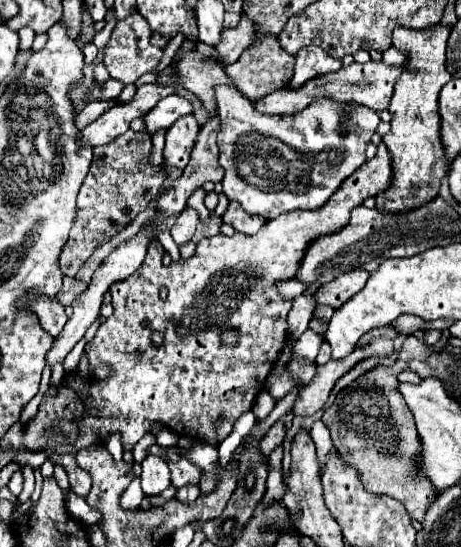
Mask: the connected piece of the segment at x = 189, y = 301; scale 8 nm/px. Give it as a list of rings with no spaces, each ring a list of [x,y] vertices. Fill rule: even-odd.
[[[381,142],[377,146],[375,158],[367,160],[357,172],[353,172],[353,176],[349,176],[349,180],[345,180],[345,184],[341,184],[341,188],[333,194],[333,198],[329,198],[329,202],[319,210],[313,212],[293,210],[281,214],[275,220],[267,220],[261,226],[261,230],[253,236],[235,232],[233,236],[217,234],[213,238],[203,238],[197,244],[195,256],[191,260],[187,262],[181,260],[169,266],[163,266],[165,250],[158,240],[154,240],[149,245],[141,268],[137,268],[137,272],[133,272],[129,278],[111,286],[109,292],[113,296],[115,312],[99,326],[95,338],[85,346],[85,352],[89,356],[89,370],[107,362],[113,368],[113,376],[107,380],[81,380],[79,372],[71,372],[63,376],[63,382],[57,388],[57,392],[47,390],[37,416],[25,426],[25,438],[23,438],[25,448],[35,452],[43,450],[39,442],[43,430],[57,424],[61,434],[45,450],[51,450],[49,456],[53,464],[61,464],[67,470],[71,490],[79,496],[87,496],[91,490],[91,478],[85,470],[77,466],[75,456],[65,452],[69,444],[77,448],[105,444],[113,432],[121,432],[125,450],[131,450],[147,434],[151,422],[161,422],[169,430],[175,430],[175,434],[179,436],[203,440],[209,444],[219,444],[221,440],[225,440],[233,430],[233,422],[239,418],[239,414],[251,410],[255,396],[263,390],[265,378],[273,370],[273,364],[287,340],[287,312],[291,308],[291,302],[283,300],[273,284],[277,280],[293,278],[309,242],[315,240],[317,236],[341,230],[349,222],[351,208],[359,206],[365,198],[385,190],[389,182],[391,182],[391,156],[385,144]],[[161,286],[169,290],[169,296],[165,300],[159,296]],[[143,320],[149,320],[149,328],[141,328]],[[227,326],[235,326],[239,330],[237,346],[227,348],[219,342],[219,332]],[[155,332],[163,334],[165,338],[163,346],[153,344],[151,336]],[[135,352],[141,352],[141,356],[135,358]]]

